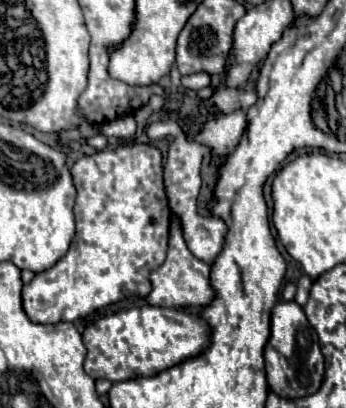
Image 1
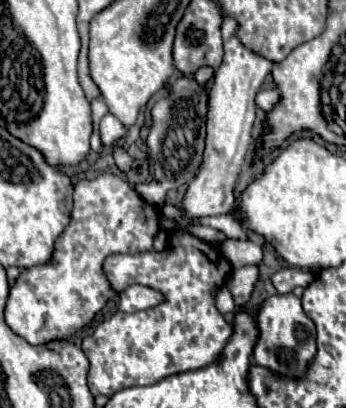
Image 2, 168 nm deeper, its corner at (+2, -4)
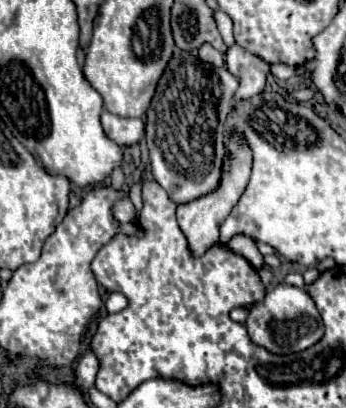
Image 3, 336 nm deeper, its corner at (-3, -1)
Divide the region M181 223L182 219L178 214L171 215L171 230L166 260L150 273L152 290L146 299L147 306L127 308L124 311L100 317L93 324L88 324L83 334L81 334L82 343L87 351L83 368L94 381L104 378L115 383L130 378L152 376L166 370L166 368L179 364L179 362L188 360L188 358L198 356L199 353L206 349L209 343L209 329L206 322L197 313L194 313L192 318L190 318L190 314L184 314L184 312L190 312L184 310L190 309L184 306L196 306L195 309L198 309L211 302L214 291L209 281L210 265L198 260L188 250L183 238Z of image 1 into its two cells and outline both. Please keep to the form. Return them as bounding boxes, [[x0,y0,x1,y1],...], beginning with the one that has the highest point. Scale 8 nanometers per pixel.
[[147,214,214,310],[81,307,209,382]]

